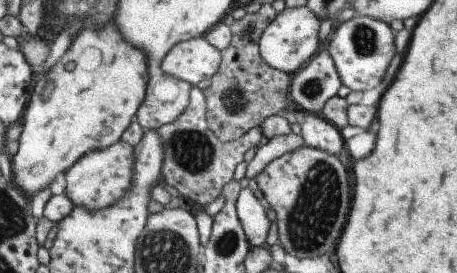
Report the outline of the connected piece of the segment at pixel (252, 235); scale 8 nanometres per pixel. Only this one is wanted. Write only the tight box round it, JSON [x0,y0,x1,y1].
[237,190,271,248]

